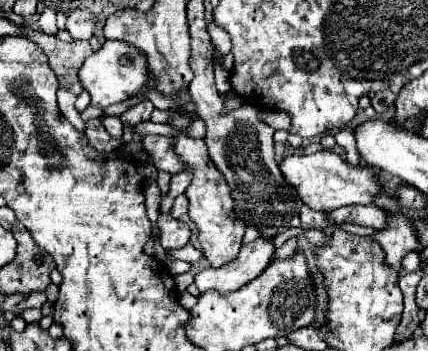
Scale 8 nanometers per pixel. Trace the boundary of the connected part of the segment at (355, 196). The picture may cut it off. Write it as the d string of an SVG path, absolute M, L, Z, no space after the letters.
M319 151L311 155L289 155L279 163L287 183L297 187L299 197L315 211L339 209L343 205L371 205L383 191L383 183L377 173L367 165L351 165L343 161L335 151Z

